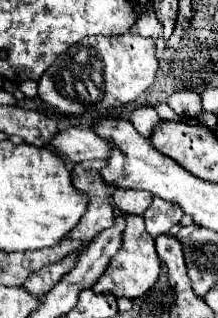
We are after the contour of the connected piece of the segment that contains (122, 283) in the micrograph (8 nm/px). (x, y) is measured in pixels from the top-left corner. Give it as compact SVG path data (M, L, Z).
M125 215L127 219L127 229L123 233L123 247L121 251L113 257L113 261L109 263L105 275L101 275L101 279L93 285L95 293L111 293L115 297L141 297L143 293L147 293L159 277L161 271L161 259L157 259L157 251L155 251L155 239L145 231L145 221L141 215Z

